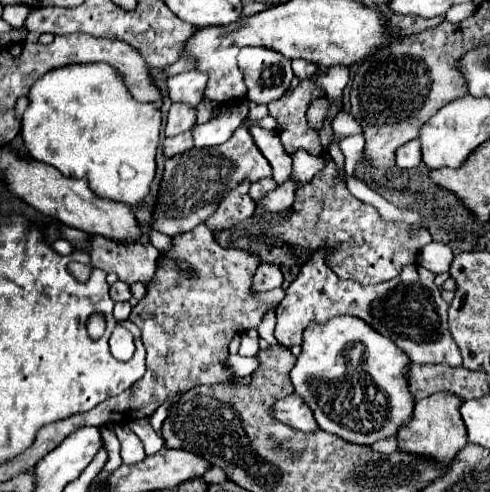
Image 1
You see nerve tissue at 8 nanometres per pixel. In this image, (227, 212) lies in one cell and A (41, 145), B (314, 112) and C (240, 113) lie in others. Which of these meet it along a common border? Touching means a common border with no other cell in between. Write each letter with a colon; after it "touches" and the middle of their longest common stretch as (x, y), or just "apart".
A: apart
B: apart
C: apart

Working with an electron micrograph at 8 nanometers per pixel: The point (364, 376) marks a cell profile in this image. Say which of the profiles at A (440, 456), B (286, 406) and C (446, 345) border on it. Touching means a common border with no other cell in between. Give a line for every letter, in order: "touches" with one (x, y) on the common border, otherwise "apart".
A: touches (410, 421)
B: touches (309, 407)
C: touches (365, 323)

